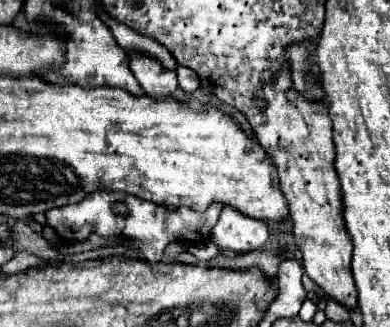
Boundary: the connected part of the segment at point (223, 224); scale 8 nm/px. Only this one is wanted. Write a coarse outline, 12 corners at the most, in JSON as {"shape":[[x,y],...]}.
{"shape":[[228,205],[212,229],[212,243],[234,253],[262,249],[264,221]]}

